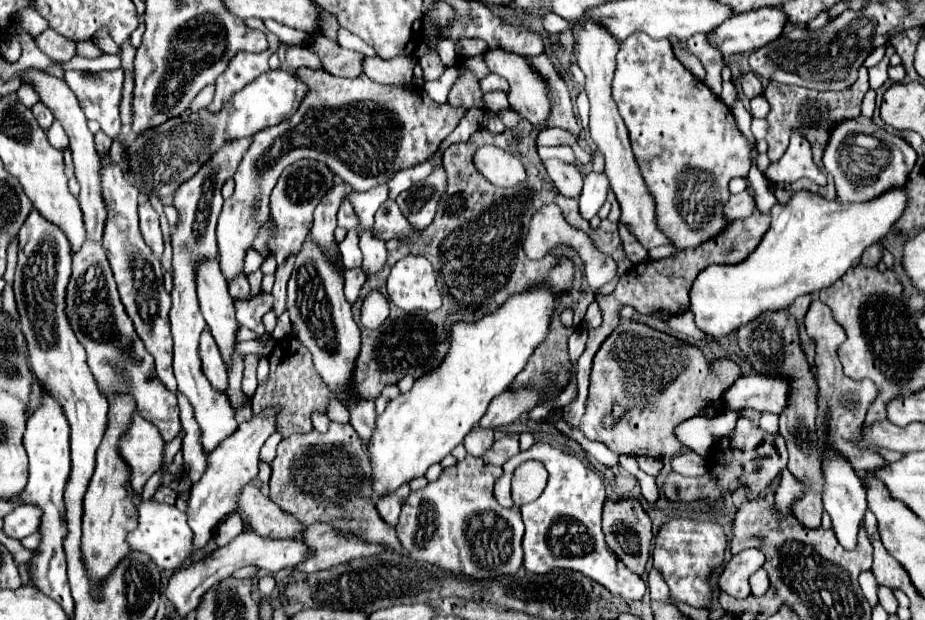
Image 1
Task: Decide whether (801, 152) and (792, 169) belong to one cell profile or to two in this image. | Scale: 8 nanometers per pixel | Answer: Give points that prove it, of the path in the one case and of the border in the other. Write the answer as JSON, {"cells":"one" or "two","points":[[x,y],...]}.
{"cells":"one","points":[[799,161]]}

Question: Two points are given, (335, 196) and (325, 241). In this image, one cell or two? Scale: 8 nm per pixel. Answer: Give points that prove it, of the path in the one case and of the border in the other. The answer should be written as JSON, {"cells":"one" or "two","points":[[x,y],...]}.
{"cells":"one","points":[[327,219]]}

